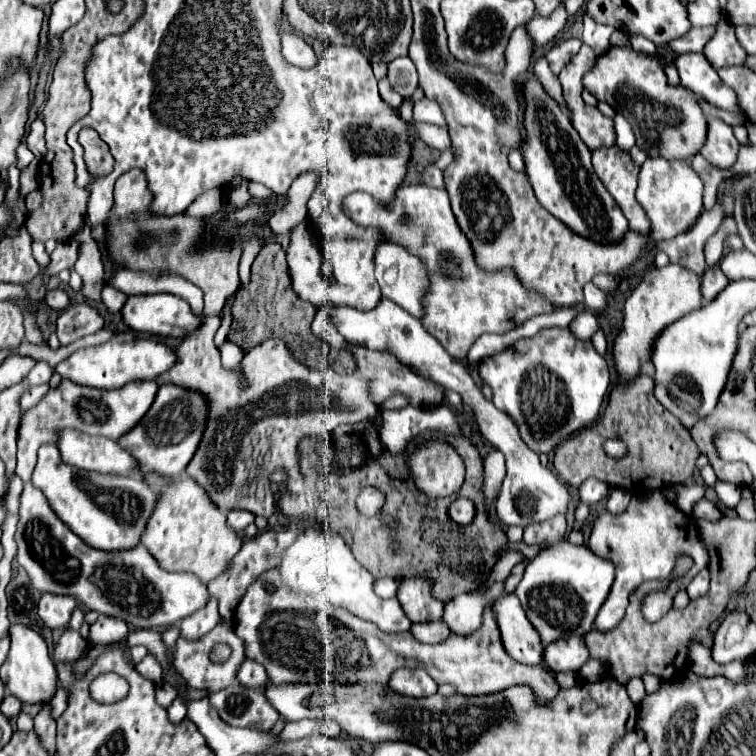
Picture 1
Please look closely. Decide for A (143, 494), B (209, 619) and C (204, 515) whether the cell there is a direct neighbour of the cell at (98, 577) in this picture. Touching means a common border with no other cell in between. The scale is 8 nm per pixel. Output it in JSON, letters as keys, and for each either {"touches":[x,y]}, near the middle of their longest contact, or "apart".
{"A":{"touches":[72,530]},"B":{"touches":[194,612]},"C":{"touches":[171,570]}}

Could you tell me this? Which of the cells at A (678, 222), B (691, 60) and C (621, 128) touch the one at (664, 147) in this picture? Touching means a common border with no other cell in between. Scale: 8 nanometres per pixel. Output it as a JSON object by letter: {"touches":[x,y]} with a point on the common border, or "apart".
{"A":{"touches":[669,159]},"B":{"touches":[688,89]},"C":{"touches":[629,124]}}

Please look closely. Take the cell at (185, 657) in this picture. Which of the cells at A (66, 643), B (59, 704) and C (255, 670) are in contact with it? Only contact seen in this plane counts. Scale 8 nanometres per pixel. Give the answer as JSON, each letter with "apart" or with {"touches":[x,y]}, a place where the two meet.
{"A":"apart","B":"apart","C":{"touches":[237,669]}}

